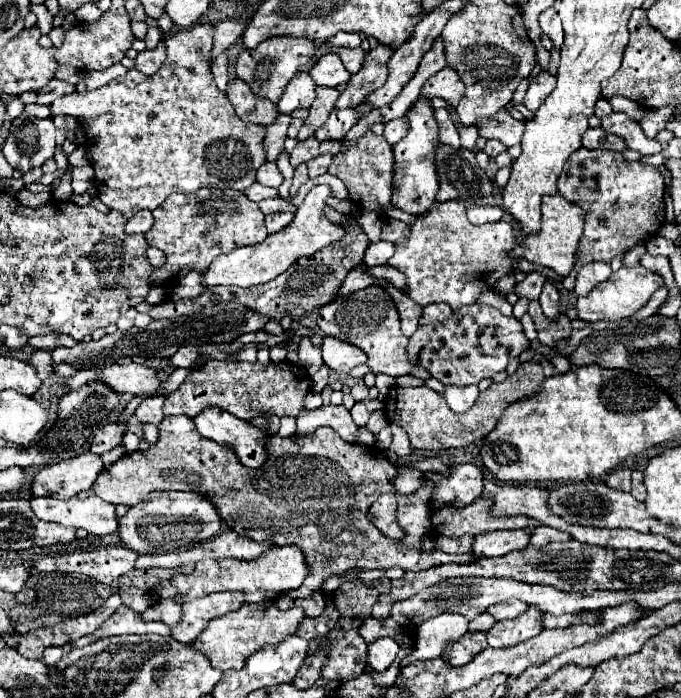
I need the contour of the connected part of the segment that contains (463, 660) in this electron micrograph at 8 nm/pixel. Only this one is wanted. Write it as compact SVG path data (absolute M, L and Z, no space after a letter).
M467 633L461 639L457 639L443 653L443 657L447 659L452 667L461 667L461 665L467 665L469 661L473 661L473 657L477 653L481 653L481 649L485 649L485 647L487 647L485 633Z

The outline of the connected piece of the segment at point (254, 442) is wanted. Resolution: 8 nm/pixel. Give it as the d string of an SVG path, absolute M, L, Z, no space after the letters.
M219 407L205 409L193 421L203 437L231 447L243 465L257 469L267 461L267 437L273 435L271 431L261 431Z

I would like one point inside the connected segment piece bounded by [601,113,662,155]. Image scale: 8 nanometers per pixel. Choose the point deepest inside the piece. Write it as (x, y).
(619, 124)

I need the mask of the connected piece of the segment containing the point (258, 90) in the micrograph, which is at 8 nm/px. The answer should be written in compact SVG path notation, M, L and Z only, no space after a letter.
M273 37L257 45L257 49L251 51L243 49L237 57L235 71L237 77L251 87L255 97L277 103L277 99L281 99L281 91L285 91L285 85L293 79L295 71L307 65L313 55L315 55L315 43L309 37Z

